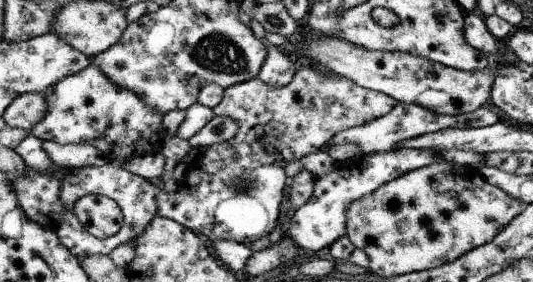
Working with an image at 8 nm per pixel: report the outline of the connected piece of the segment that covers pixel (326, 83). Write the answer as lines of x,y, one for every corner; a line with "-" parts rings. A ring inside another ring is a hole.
304,63
297,67
293,79
286,86
270,86
262,82
258,76
232,85
225,90
223,101
213,111
216,116
230,117
239,124
239,137
233,140
239,143
239,150
232,151
228,143
215,144
209,148
209,154
201,158
196,157
197,162
178,183
175,192
158,191
155,196
157,215
176,221
209,243
231,240
249,244
262,237
275,237
278,231
280,204
286,187
286,165
325,149
331,144
334,135
340,131
362,126
387,115
397,103
388,95
362,88
346,77
332,72
321,72
-
255,140
262,145
256,153
251,150
251,144

